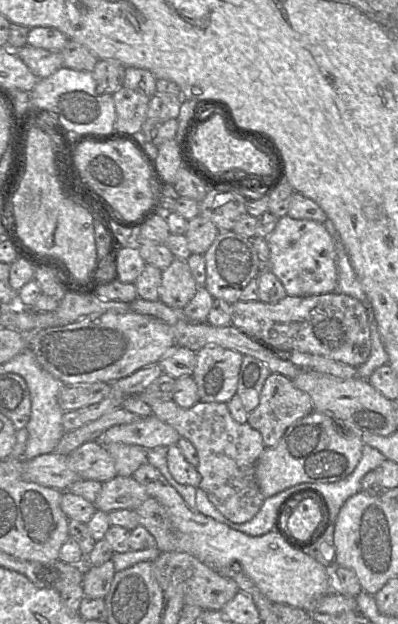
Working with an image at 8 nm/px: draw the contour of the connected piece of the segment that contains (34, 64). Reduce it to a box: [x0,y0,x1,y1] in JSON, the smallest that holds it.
[16,45,63,78]

